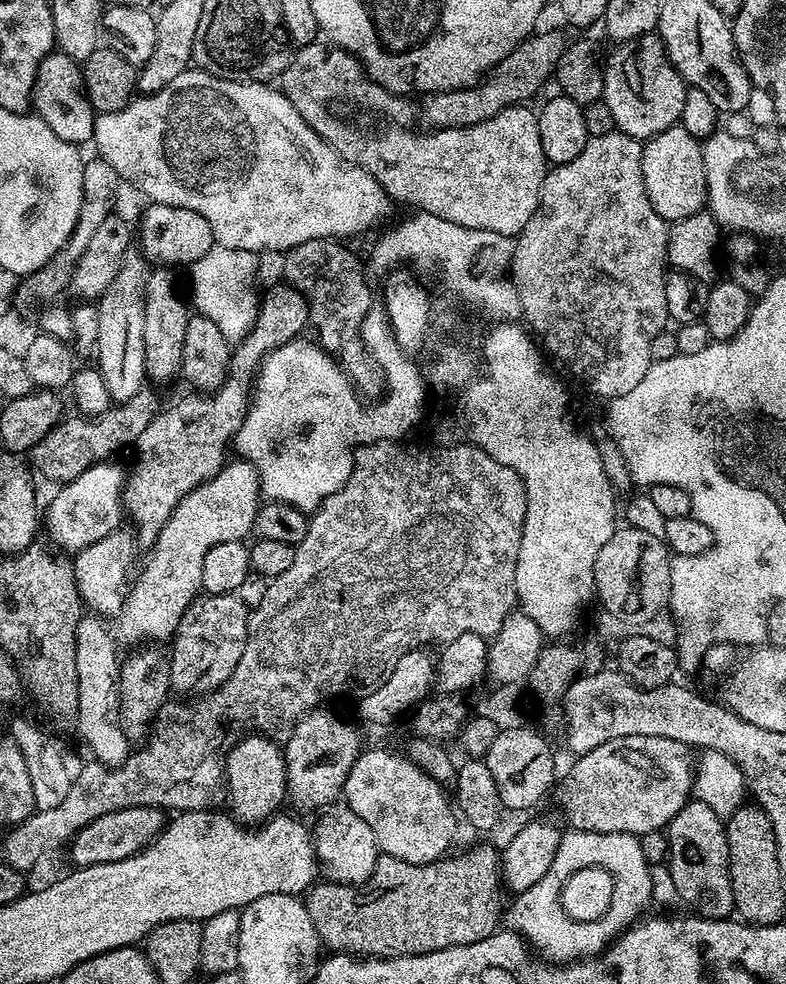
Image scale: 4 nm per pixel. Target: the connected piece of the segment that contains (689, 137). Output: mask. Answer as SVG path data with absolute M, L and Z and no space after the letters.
M683 126L662 130L643 145L642 178L650 206L663 220L675 222L705 211L708 202L704 149L701 141Z

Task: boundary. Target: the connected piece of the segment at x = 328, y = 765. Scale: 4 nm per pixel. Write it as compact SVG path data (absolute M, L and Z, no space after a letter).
M313 710L301 718L291 730L288 744L283 745L284 761L288 763L287 795L300 808L320 808L339 797L348 771L362 751L359 730L350 721L340 721L334 713L324 711Z

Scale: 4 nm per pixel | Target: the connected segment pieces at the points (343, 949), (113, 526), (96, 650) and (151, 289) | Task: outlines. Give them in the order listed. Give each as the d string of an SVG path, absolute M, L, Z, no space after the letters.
M480 844L453 860L448 859L411 865L410 862L384 854L376 864L376 872L364 884L313 884L306 893L306 905L321 941L329 944L332 947L329 949L336 954L392 960L396 956L421 956L446 950L450 946L473 944L494 935L501 927L506 912L501 853L497 849L495 852L488 844Z
M101 462L90 466L78 478L74 478L68 484L59 489L60 493L52 500L48 512L46 508L46 520L48 516L48 532L52 535L52 540L56 544L61 544L63 551L68 554L75 554L106 538L106 534L117 531L121 527L120 519L125 519L126 509L124 506L124 486L126 483L125 469L120 469L116 462Z
M94 614L83 615L77 626L77 666L79 672L78 714L87 733L85 743L92 747L97 761L113 766L124 763L134 751L129 733L118 723L118 675L120 658L116 656L115 637L102 624L103 619Z
M156 266L146 276L142 289L142 311L144 313L144 370L149 381L172 380L181 375L182 346L186 342L186 326L190 315L190 304L180 297L176 289L176 276L171 267Z

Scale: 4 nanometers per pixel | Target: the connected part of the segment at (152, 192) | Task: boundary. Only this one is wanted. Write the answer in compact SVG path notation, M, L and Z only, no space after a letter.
M189 70L178 74L178 78L174 78L174 82L170 82L168 86L157 92L150 92L147 94L137 95L131 99L125 108L120 110L114 110L113 112L101 112L96 117L96 125L92 131L92 140L98 151L99 159L108 160L114 170L117 171L121 178L121 181L133 184L140 192L145 192L149 197L147 198L153 204L165 204L166 206L178 206L179 208L185 208L186 210L194 210L198 214L202 214L202 218L206 218L206 222L210 222L212 227L212 239L221 248L237 248L238 250L246 250L247 252L254 252L257 254L263 254L263 252L277 252L277 254L283 253L285 250L298 246L302 242L310 242L311 240L327 241L328 236L356 236L359 232L364 232L367 228L372 227L378 223L379 220L384 220L391 214L392 208L394 209L394 201L391 196L388 195L387 190L379 184L374 176L371 176L366 169L357 164L352 164L349 160L343 160L341 156L332 149L331 146L325 142L322 137L318 135L310 125L304 121L302 114L298 114L298 110L294 106L294 102L290 102L288 95L284 93L279 87L273 86L268 82L245 82L242 80L223 80L217 76L211 76L209 72L202 72L199 70Z

